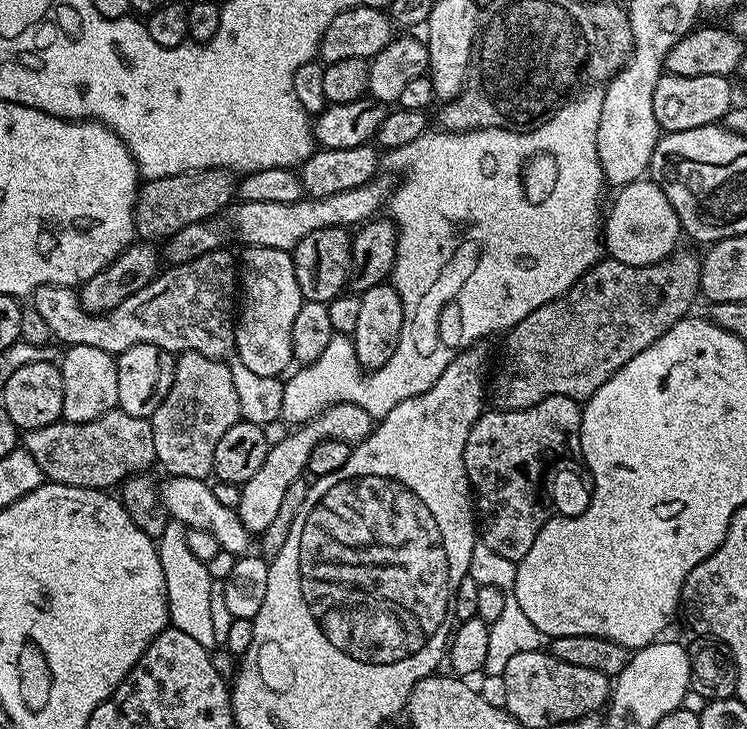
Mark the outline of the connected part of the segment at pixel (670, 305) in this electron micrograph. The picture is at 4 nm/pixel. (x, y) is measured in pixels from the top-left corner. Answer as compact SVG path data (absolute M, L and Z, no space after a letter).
M676 250L671 256L654 265L641 268L624 265L611 258L601 258L585 272L580 281L563 296L543 304L522 322L518 322L503 337L504 361L496 376L496 385L491 385L490 396L496 399L495 407L505 412L517 412L519 408L529 408L542 402L547 396L565 396L577 402L587 401L618 369L626 366L642 350L646 350L666 330L670 330L679 320L693 311L692 303L700 291L699 255Z

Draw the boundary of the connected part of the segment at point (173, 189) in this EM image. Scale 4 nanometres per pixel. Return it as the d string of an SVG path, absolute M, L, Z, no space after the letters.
M201 168L194 172L183 172L182 174L174 174L157 180L144 180L139 185L136 193L136 207L134 209L135 235L144 242L157 242L156 240L164 242L167 241L168 237L178 234L178 230L182 230L182 226L211 221L216 218L212 216L218 215L220 211L221 215L233 203L238 192L237 177L232 176L235 175L227 168Z

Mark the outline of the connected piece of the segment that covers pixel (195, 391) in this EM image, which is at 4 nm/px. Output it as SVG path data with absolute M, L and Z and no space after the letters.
M181 352L176 356L174 382L170 386L170 394L158 406L158 410L150 417L150 427L154 438L156 464L165 468L168 476L182 478L198 478L208 480L213 475L214 450L222 434L230 430L230 426L241 423L238 393L231 377L229 365L223 359L203 356L197 352Z

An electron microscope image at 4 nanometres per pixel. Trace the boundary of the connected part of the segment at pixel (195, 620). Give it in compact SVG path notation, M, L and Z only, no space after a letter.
M170 522L158 538L158 551L162 562L162 578L166 582L168 618L171 627L182 630L182 634L194 638L202 647L209 650L217 647L214 638L213 620L210 619L210 592L213 582L207 563L198 558L186 546L186 529L183 524Z

